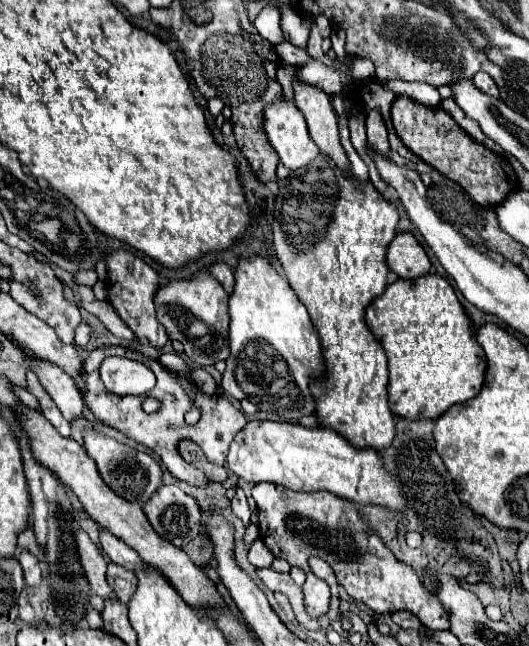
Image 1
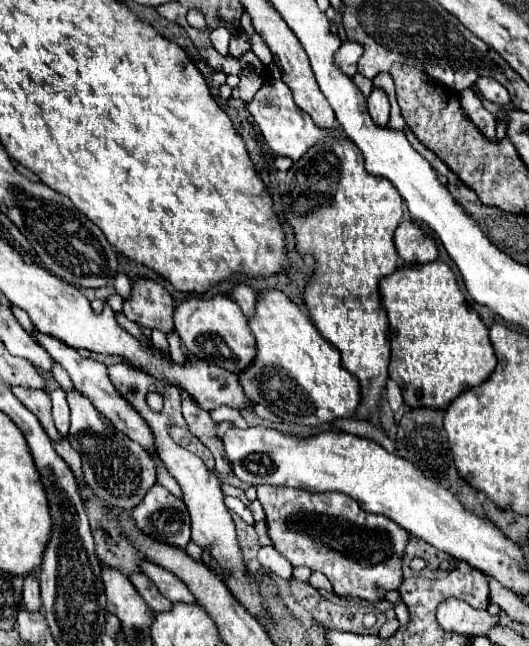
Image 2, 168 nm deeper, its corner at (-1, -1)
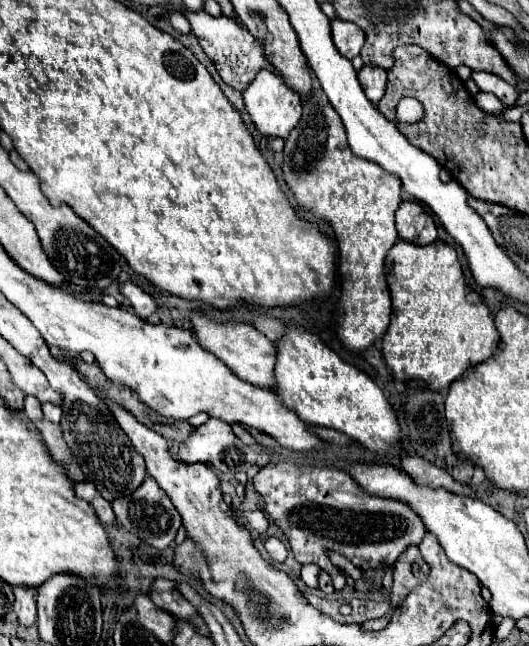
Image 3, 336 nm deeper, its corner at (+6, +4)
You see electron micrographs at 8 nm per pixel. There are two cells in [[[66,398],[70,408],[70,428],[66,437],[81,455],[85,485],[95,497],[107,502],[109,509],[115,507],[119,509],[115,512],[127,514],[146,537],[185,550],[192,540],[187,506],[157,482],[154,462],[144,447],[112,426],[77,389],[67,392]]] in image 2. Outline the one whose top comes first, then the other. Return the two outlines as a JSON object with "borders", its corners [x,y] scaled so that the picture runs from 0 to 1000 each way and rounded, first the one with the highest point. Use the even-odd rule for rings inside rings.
{"borders":[[[[146,602],[125,608],[132,632],[132,663],[127,680],[134,692],[153,704],[161,751],[176,760],[180,769],[195,772],[221,794],[240,796],[263,782],[278,760],[297,746],[291,715],[272,692],[242,680],[225,669],[204,649],[191,644],[166,615]]],[[[295,746],[263,782],[242,791],[244,799],[255,810],[255,816],[276,831],[285,831],[301,841],[314,841],[336,850],[348,850],[363,836],[361,805],[353,783],[344,772],[335,772],[318,757]]]]}

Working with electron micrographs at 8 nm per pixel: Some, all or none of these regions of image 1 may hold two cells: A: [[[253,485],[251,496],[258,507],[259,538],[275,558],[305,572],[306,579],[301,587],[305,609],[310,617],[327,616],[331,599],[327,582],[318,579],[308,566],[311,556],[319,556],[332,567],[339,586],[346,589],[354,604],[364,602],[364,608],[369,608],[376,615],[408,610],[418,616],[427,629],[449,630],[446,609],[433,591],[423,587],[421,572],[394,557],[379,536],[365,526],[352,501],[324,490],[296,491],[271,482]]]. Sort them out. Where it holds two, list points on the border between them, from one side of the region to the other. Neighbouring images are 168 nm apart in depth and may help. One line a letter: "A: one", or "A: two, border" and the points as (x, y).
A: one

